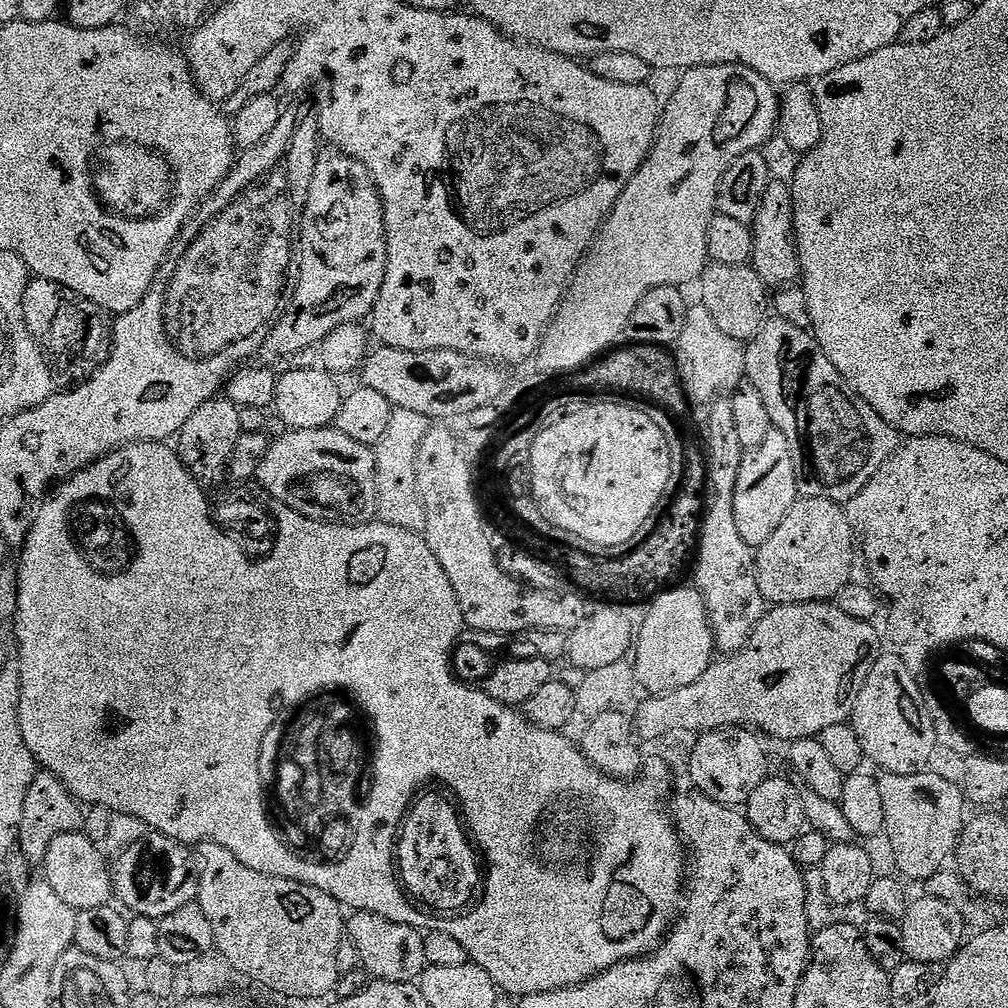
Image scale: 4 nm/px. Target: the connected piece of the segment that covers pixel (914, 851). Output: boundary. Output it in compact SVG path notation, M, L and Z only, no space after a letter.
M925 770L909 776L886 772L879 777L882 810L886 810L884 832L896 859L895 871L905 881L927 882L935 872L945 867L953 859L966 823L966 797L961 785L951 784L946 777L932 771Z

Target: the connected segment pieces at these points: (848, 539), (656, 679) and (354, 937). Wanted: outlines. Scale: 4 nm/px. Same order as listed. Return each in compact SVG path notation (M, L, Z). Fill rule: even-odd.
M807 498L797 499L796 505L788 511L786 518L782 518L782 526L778 526L778 530L774 530L774 534L770 534L770 538L766 538L766 542L760 545L756 552L756 573L758 574L758 586L762 590L765 601L769 605L775 606L778 604L818 604L821 602L832 602L839 592L845 588L853 579L852 563L858 560L858 540L854 535L852 524L848 520L847 511L841 505L836 504L833 500L823 500L822 498Z
M689 586L689 588L674 588L675 587L673 587L671 590L665 590L659 593L659 595L655 597L656 601L654 601L655 599L651 601L651 604L653 603L652 609L645 614L644 621L642 621L641 624L639 621L638 635L634 640L634 657L636 656L636 660L634 659L634 667L636 670L636 679L641 689L649 688L649 693L652 694L673 692L682 686L690 686L690 682L698 682L698 678L702 678L702 674L706 674L708 667L714 663L714 655L712 656L712 652L715 653L717 651L716 639L714 639L712 636L712 627L708 621L708 608L704 604L704 595L702 595L699 590L692 586Z
M353 911L346 920L346 936L358 946L358 958L360 966L365 968L373 981L385 980L386 982L398 982L410 984L419 981L421 974L428 964L426 950L424 949L425 933L414 926L406 926L402 922L390 922L390 918L382 918L382 914L373 912Z

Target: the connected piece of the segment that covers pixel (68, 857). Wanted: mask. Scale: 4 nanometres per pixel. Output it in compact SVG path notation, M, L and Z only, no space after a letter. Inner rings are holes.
M83 831L57 834L54 842L50 842L50 850L42 865L43 875L55 893L77 913L105 907L113 899L112 869L100 851L101 845L95 844Z

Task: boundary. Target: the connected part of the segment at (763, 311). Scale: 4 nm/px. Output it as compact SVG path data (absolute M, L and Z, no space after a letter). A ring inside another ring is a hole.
M709 263L698 280L703 306L710 312L718 327L730 337L743 342L751 342L762 330L770 316L770 292L765 288L762 278L748 264L726 266Z

